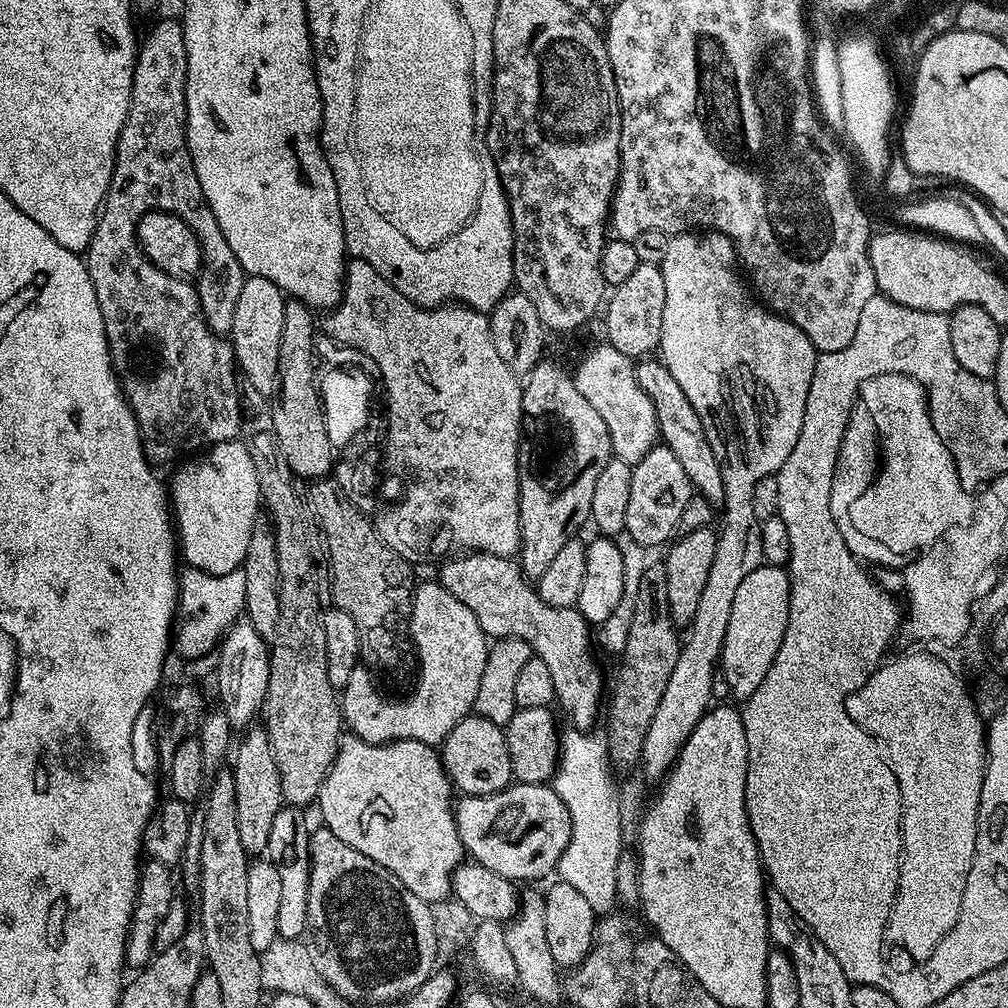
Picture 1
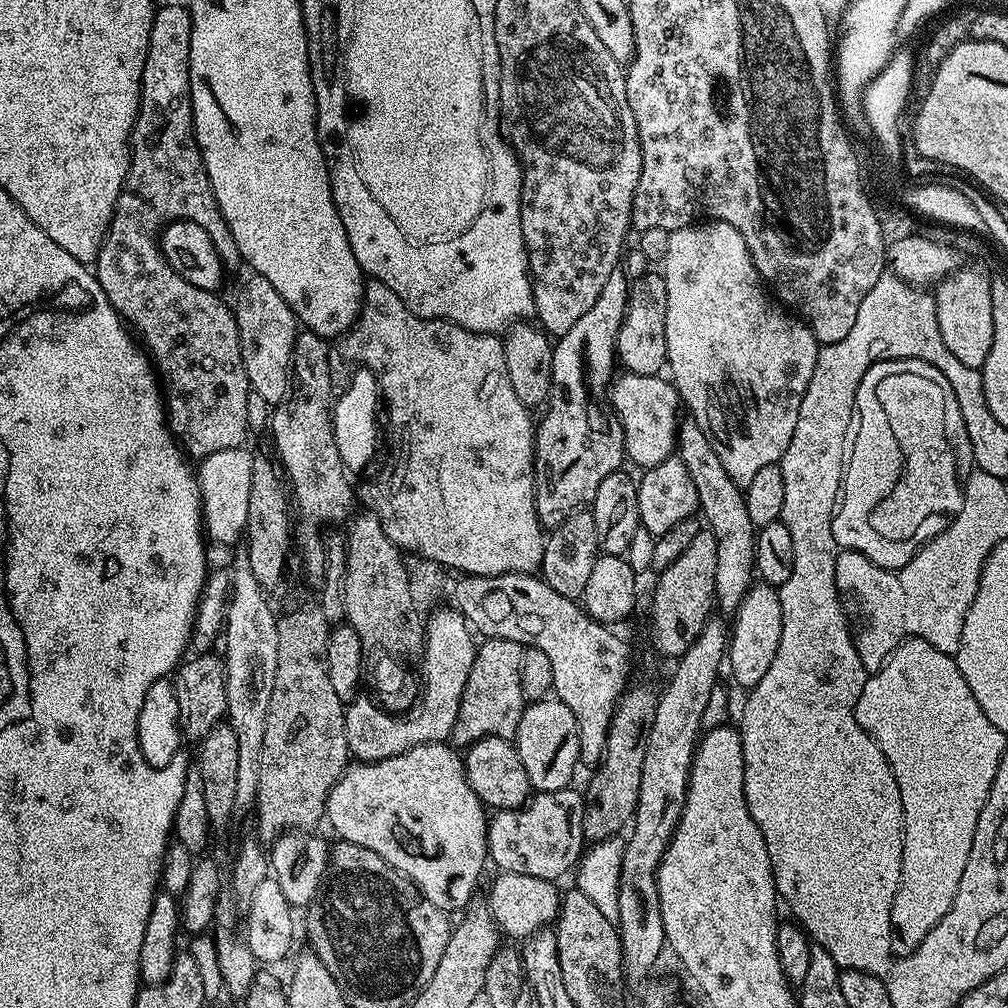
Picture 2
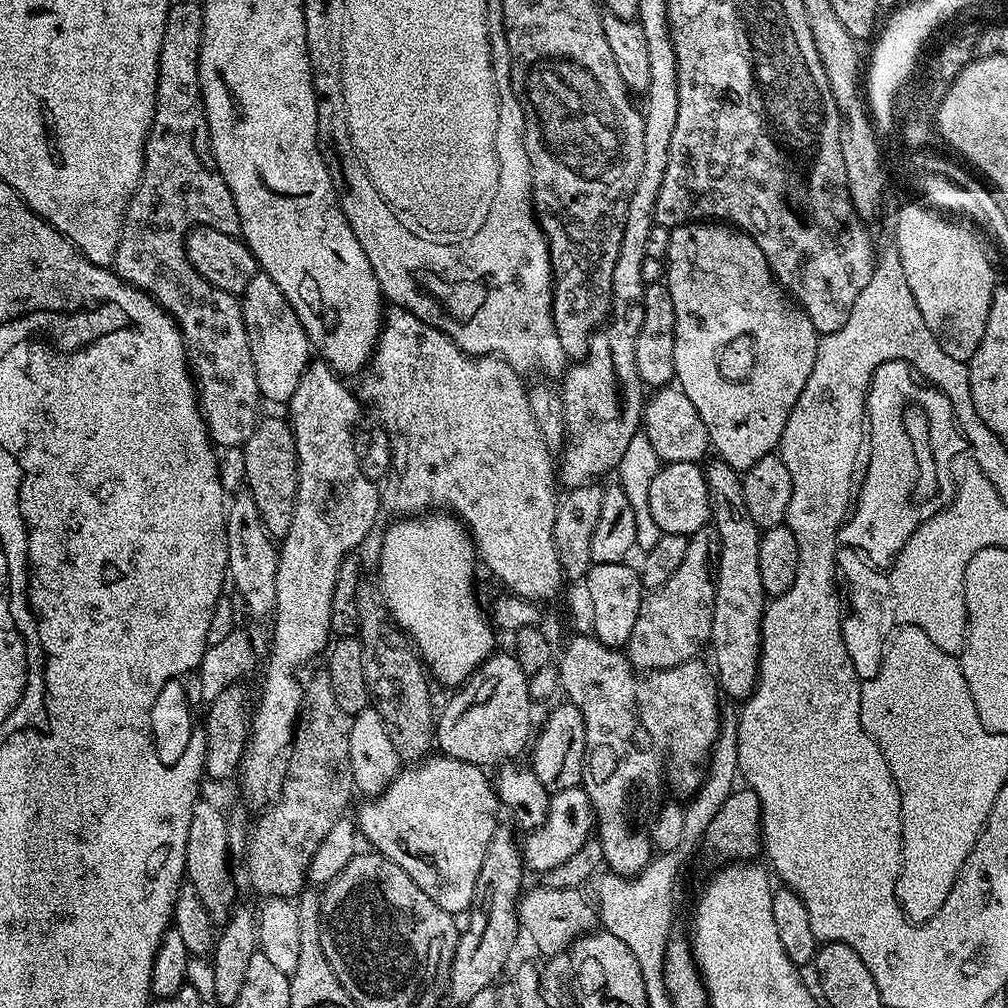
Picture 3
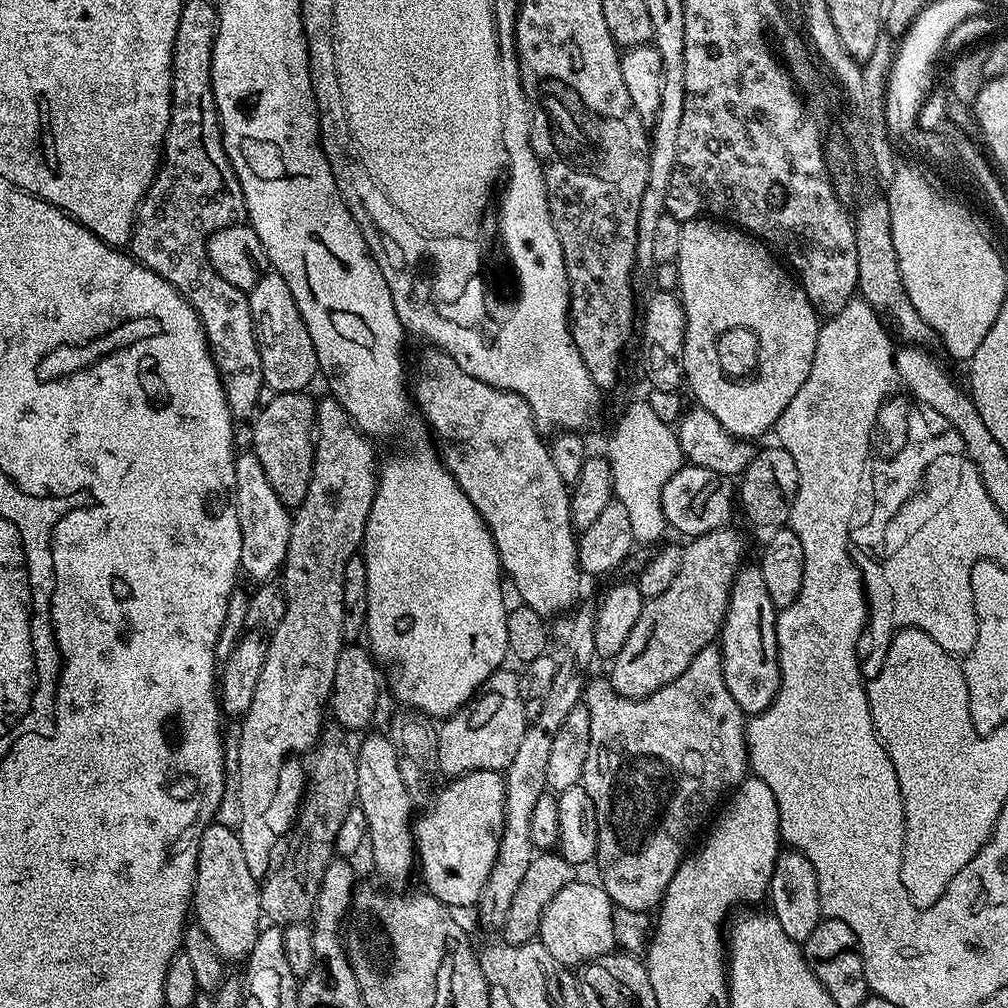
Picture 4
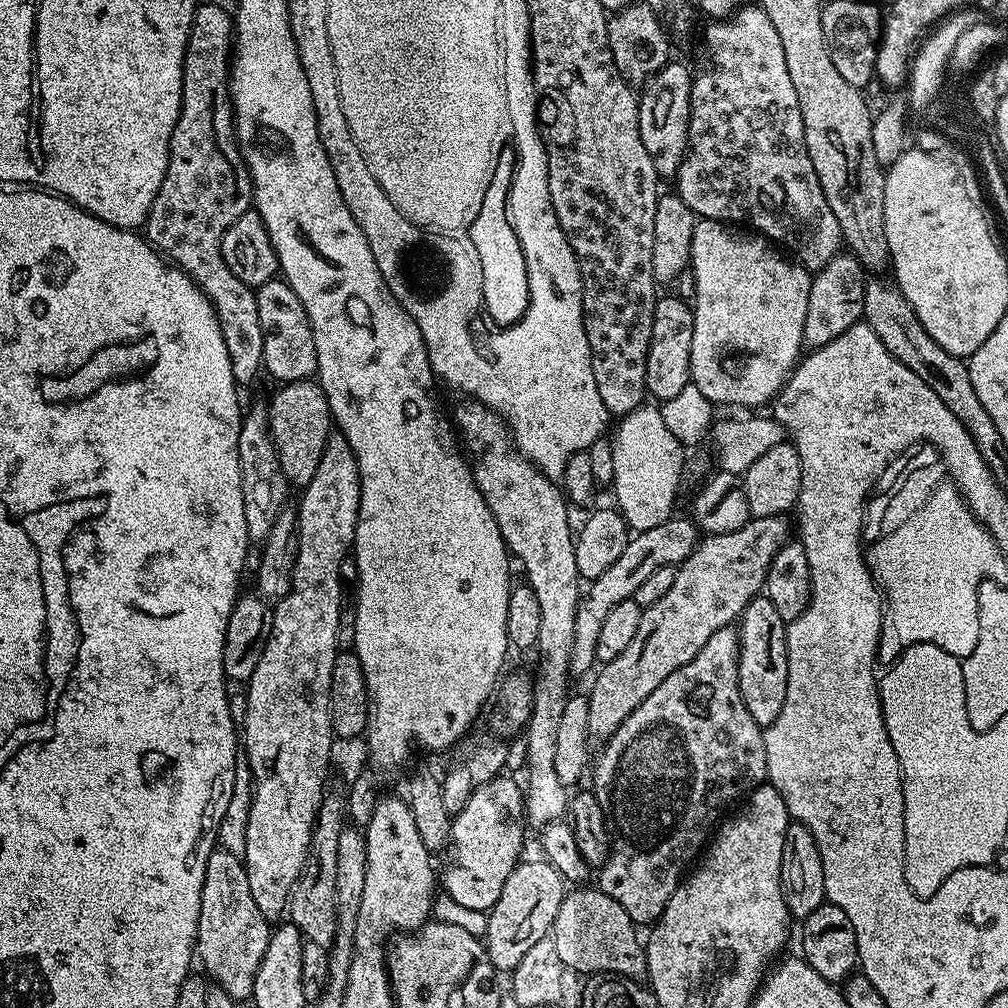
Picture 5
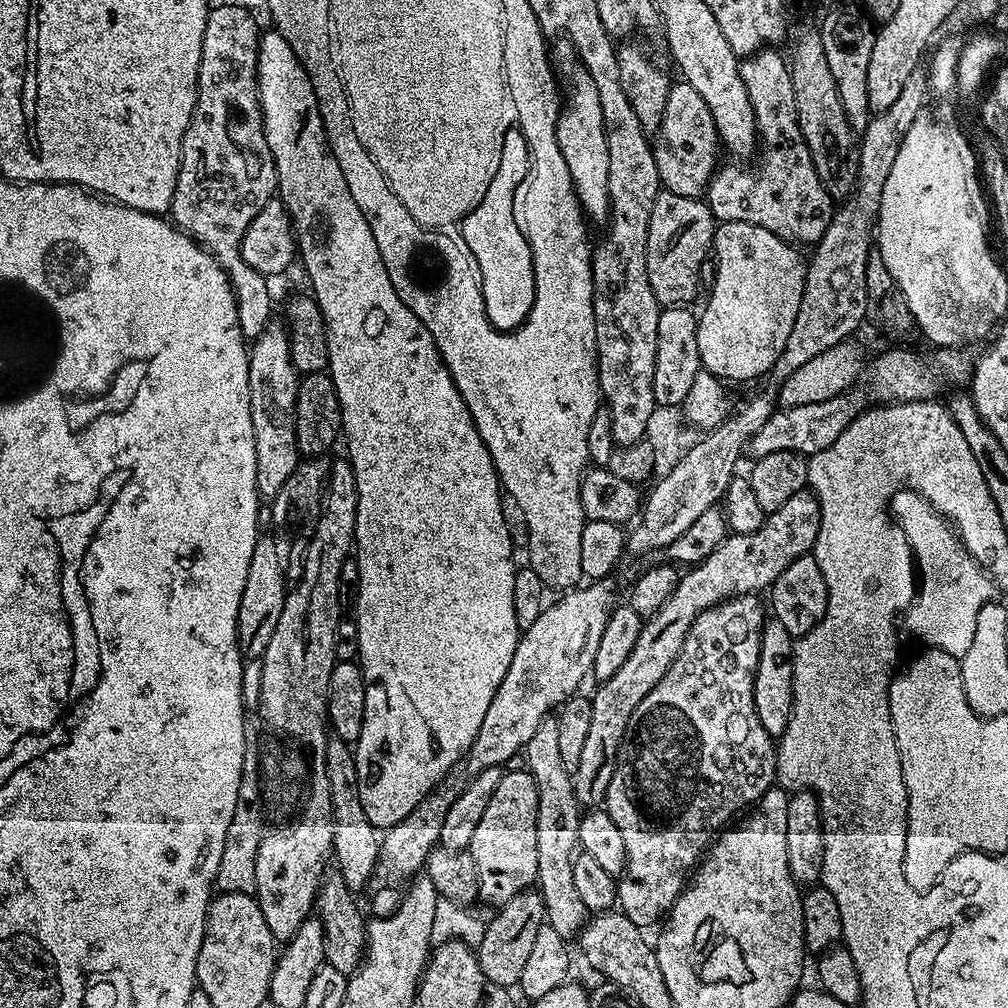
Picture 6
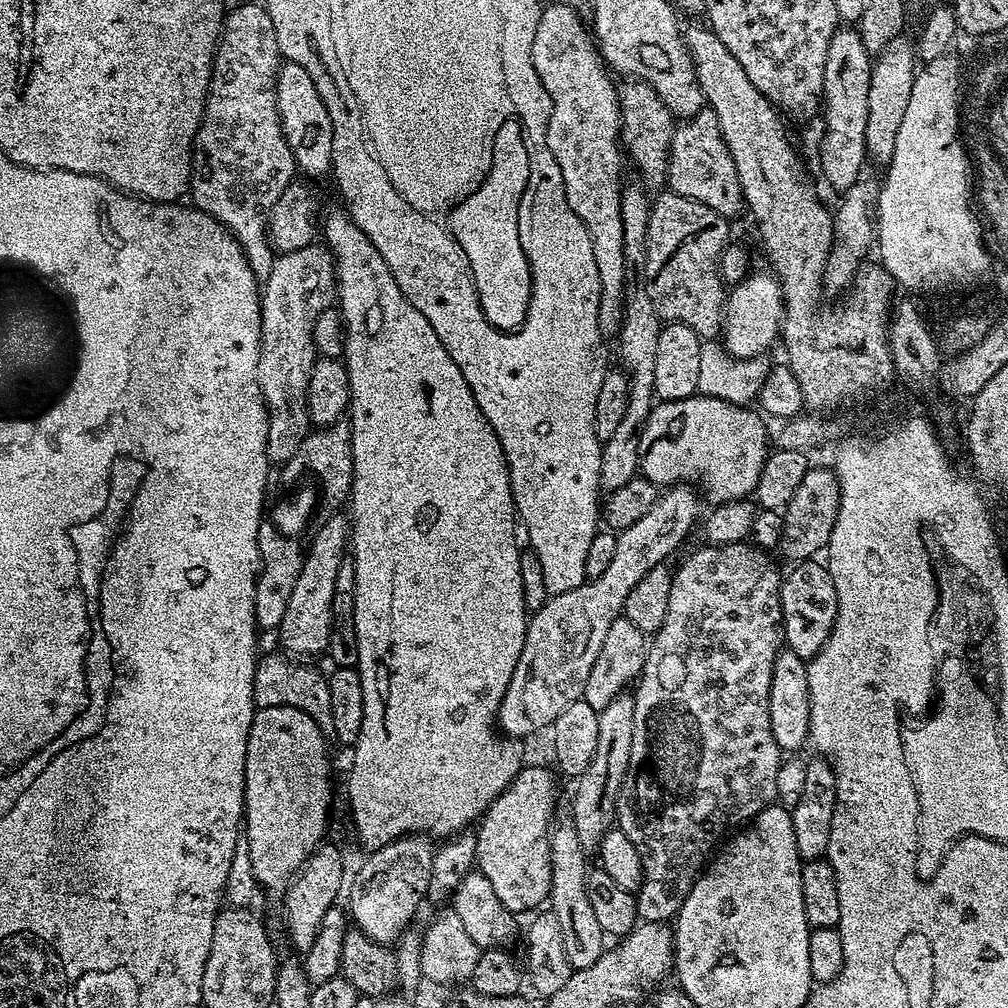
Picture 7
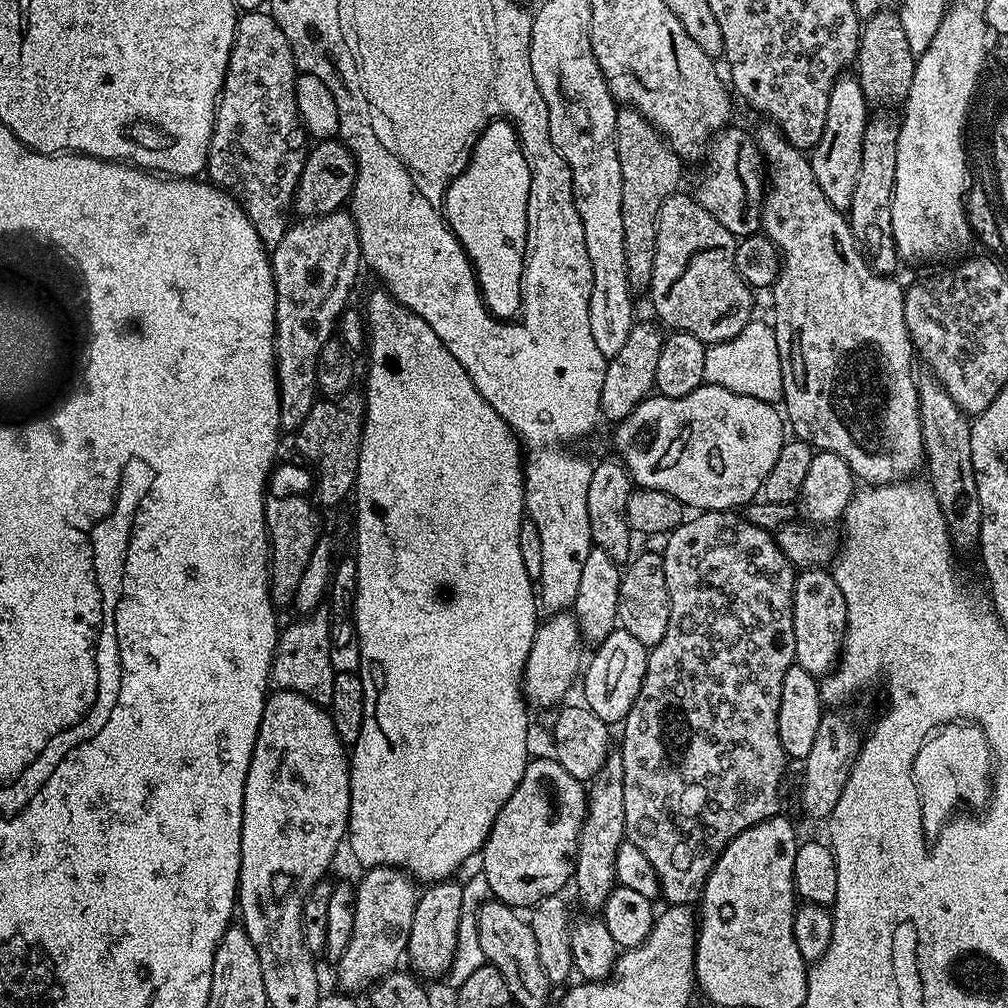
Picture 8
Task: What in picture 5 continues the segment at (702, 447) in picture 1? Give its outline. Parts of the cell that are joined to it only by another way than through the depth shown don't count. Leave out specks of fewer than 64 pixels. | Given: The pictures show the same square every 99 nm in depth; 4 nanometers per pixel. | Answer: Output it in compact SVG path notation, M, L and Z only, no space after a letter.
M761 594L749 602L744 608L738 621L738 631L740 634L740 657L738 658L738 684L740 693L742 694L742 702L746 702L746 710L750 710L750 718L754 718L754 722L760 729L766 729L772 725L774 718L778 718L778 714L782 714L782 706L786 703L786 678L788 677L788 655L786 654L786 621L778 614L778 610L774 610L774 602L770 602L767 595Z

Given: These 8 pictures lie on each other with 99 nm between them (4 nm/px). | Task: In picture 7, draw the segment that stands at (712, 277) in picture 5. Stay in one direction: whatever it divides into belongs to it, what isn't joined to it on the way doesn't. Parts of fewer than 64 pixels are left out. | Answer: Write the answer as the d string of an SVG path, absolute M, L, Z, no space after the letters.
M753 271L726 296L726 315L722 325L722 343L730 355L738 358L764 356L772 343L777 343L784 319L784 295L780 282L767 271Z

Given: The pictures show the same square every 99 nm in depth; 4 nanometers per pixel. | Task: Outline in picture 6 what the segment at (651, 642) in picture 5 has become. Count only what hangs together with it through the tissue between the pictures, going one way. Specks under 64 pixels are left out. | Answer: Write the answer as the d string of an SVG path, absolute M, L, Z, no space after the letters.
M808 490L799 492L787 500L786 506L771 512L754 534L728 535L714 554L700 564L691 565L681 575L674 594L666 598L666 606L643 621L638 642L634 642L634 650L630 650L630 658L626 658L626 662L622 662L621 668L610 674L610 678L599 681L595 685L596 693L591 693L590 731L582 749L582 762L578 762L572 772L572 785L581 806L592 810L604 804L610 790L610 778L614 778L624 731L626 726L630 726L630 714L638 710L638 702L642 702L642 698L658 686L668 667L676 661L698 614L733 596L760 594L763 588L764 591L771 589L778 574L782 574L790 562L809 555L815 549L819 525L820 504L815 495Z

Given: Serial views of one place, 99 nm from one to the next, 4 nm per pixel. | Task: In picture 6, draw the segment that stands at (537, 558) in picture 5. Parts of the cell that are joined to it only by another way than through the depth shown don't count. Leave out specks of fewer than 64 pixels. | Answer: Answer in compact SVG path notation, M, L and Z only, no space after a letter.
M548 715L534 730L530 742L526 742L522 753L526 770L534 778L538 790L538 814L536 815L536 833L538 834L538 891L544 899L546 922L562 934L562 938L571 941L579 937L581 928L589 919L590 910L578 898L574 887L574 866L572 858L578 851L578 826L582 815L582 806L576 797L572 785L572 772L562 766L559 756L558 722L555 715Z

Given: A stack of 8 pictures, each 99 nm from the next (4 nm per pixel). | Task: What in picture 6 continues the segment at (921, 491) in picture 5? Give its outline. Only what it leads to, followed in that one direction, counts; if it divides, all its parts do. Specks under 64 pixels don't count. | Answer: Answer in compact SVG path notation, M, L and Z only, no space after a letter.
M901 490L897 492L896 495L892 497L890 512L891 515L894 517L895 524L897 524L898 527L903 530L903 532L906 534L906 538L912 544L912 555L914 557L914 564L915 567L918 569L918 591L914 599L912 599L911 604L908 605L906 611L903 613L903 627L905 624L905 626L908 627L909 634L912 636L917 636L917 638L921 640L921 645L930 648L937 648L938 650L946 650L946 654L961 658L970 649L970 646L973 645L975 630L974 616L978 616L979 610L983 608L980 604L980 602L982 602L982 596L980 596L980 594L978 594L976 590L974 590L974 592L970 594L970 576L976 576L976 572L964 572L964 570L962 570L962 568L964 568L964 564L966 564L966 562L964 562L964 560L966 560L966 558L964 558L965 554L962 554L962 552L960 552L960 548L963 545L963 542L961 542L959 536L957 536L956 529L948 523L946 517L944 517L944 515L941 514L940 511L937 510L936 507L931 504L929 500L927 500L927 498L925 498L925 496L920 495L920 493L918 492L914 492L911 490Z

